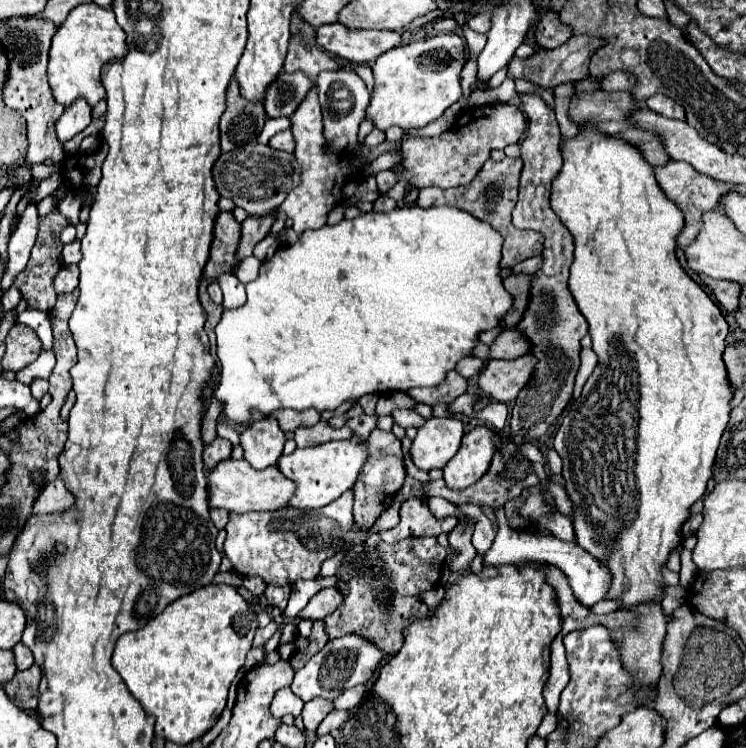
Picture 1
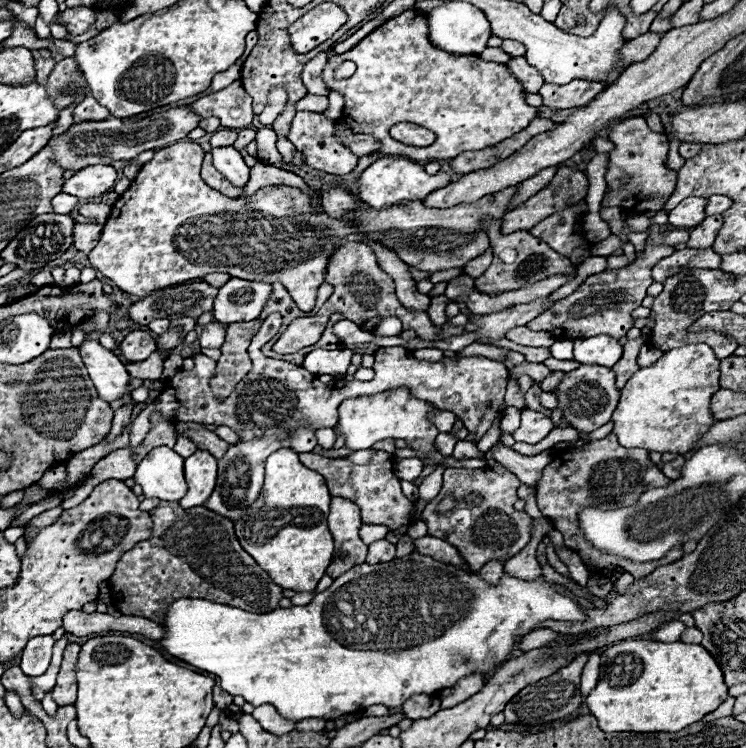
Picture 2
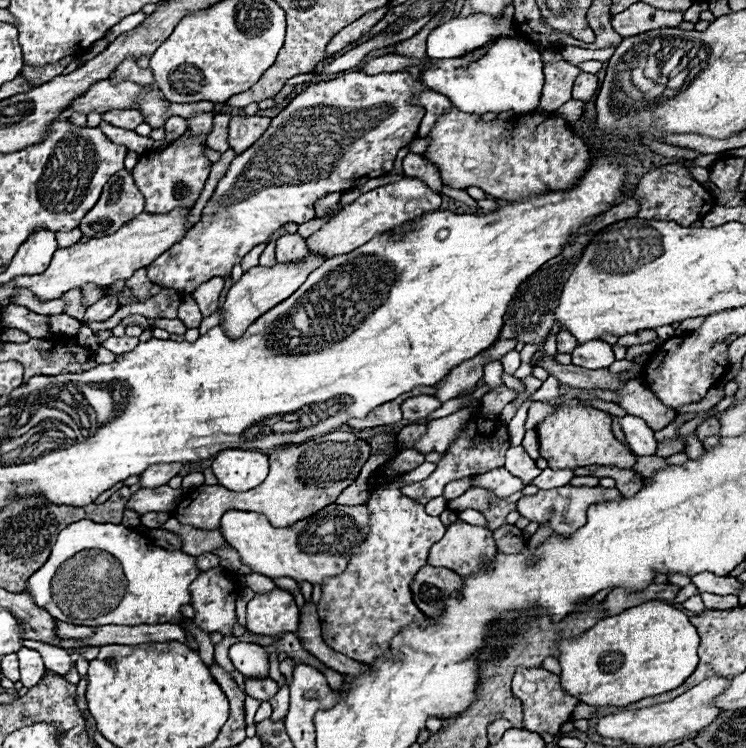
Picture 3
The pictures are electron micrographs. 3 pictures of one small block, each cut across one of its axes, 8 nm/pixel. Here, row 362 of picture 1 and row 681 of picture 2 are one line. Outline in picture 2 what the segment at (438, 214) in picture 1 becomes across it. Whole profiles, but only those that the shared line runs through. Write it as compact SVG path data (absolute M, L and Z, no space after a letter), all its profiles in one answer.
M414 552L408 558L396 558L392 562L382 562L382 564L374 564L374 566L358 564L356 568L352 568L352 570L344 572L342 576L338 576L332 582L330 588L316 594L310 604L292 606L292 608L278 608L278 610L268 612L268 614L252 614L252 612L246 612L246 610L240 610L240 608L234 608L234 606L226 606L226 604L216 604L216 602L210 602L210 600L204 600L204 598L176 600L176 602L172 602L172 606L168 606L166 616L160 622L160 626L164 628L164 636L162 636L160 644L170 656L174 656L178 660L184 660L184 662L196 666L198 670L204 670L204 672L210 672L210 674L218 676L222 690L226 690L232 696L244 696L246 702L250 702L252 706L272 704L280 712L280 716L288 718L288 720L296 720L296 722L300 722L304 718L326 718L326 720L330 720L330 718L338 718L338 716L344 716L344 714L350 714L350 712L364 710L364 708L374 706L374 704L384 704L388 708L400 708L414 694L432 696L434 692L438 692L442 688L452 688L464 676L470 676L474 672L482 672L482 674L492 672L496 666L500 666L508 658L508 654L514 650L514 644L522 636L526 636L534 628L538 628L538 624L542 620L548 620L548 618L552 618L552 620L584 620L584 614L582 614L578 602L574 602L568 596L558 594L550 586L554 586L554 584L544 582L542 576L538 580L532 580L532 582L502 576L500 584L490 588L484 580L480 580L472 572L458 570L458 568L454 568L450 564L442 564L442 562L436 562L430 556L422 556L422 554Z

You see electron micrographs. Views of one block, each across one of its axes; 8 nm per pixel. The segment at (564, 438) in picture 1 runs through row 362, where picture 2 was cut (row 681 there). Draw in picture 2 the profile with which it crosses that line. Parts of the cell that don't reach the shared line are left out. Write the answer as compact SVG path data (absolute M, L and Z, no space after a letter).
M624 640L602 652L600 680L586 696L586 706L590 708L590 714L596 716L598 728L604 732L678 732L714 712L726 698L728 688L724 684L722 670L700 644Z

